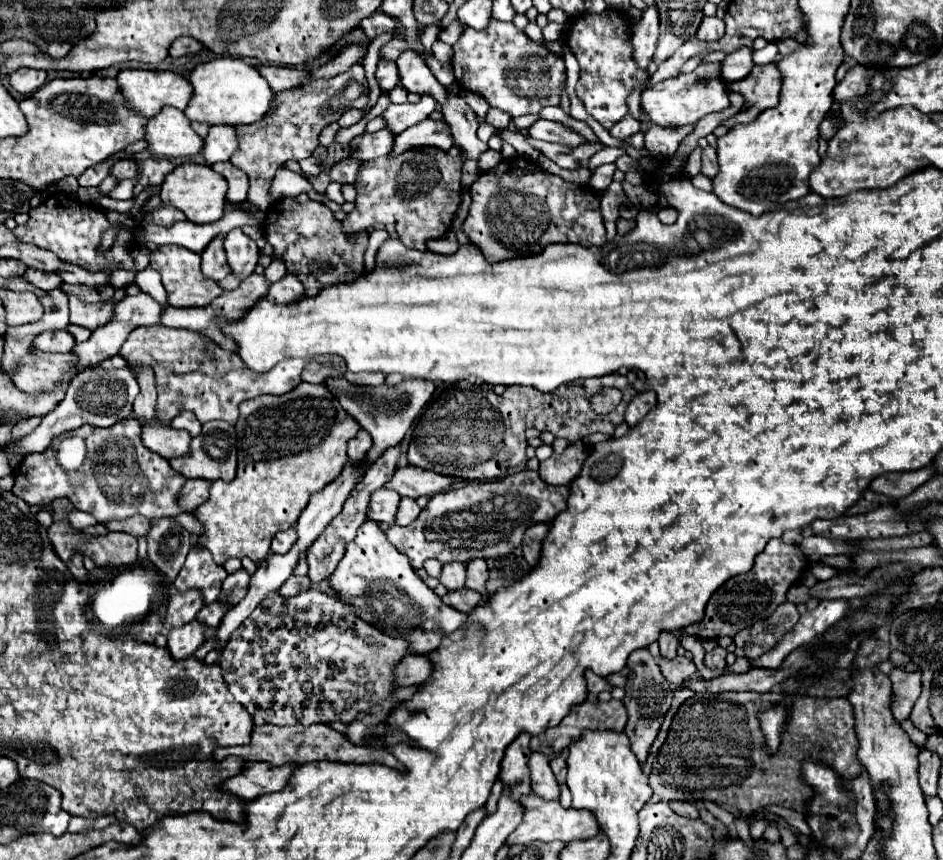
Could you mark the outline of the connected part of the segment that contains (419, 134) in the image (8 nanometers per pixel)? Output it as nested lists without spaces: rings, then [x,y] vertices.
[[[425,119],[423,123],[417,123],[415,127],[395,135],[395,147],[391,155],[401,155],[411,147],[435,147],[447,151],[451,145],[451,129],[445,121]]]

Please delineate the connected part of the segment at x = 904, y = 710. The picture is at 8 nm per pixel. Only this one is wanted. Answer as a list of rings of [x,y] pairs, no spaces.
[[[893,669],[889,679],[893,681],[893,691],[897,691],[897,699],[893,703],[893,717],[901,723],[909,719],[913,703],[921,695],[921,673],[905,673],[901,669]]]

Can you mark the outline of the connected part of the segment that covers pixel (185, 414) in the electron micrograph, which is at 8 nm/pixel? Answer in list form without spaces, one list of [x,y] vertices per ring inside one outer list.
[[[181,411],[169,425],[173,429],[185,429],[185,431],[189,431],[191,437],[199,435],[199,431],[201,431],[201,423],[197,421],[197,417],[191,411]]]

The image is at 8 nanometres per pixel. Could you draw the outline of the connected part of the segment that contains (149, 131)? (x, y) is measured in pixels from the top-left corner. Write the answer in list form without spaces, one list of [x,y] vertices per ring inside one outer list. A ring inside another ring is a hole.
[[[163,107],[159,115],[149,119],[145,127],[149,151],[161,159],[195,157],[203,149],[203,139],[193,131],[191,121],[175,107]]]

